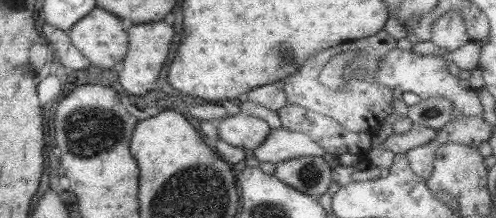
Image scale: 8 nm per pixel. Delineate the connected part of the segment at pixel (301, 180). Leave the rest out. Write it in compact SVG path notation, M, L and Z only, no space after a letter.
M301 156L276 165L274 176L280 182L312 196L316 201L333 182L332 169L322 156Z

